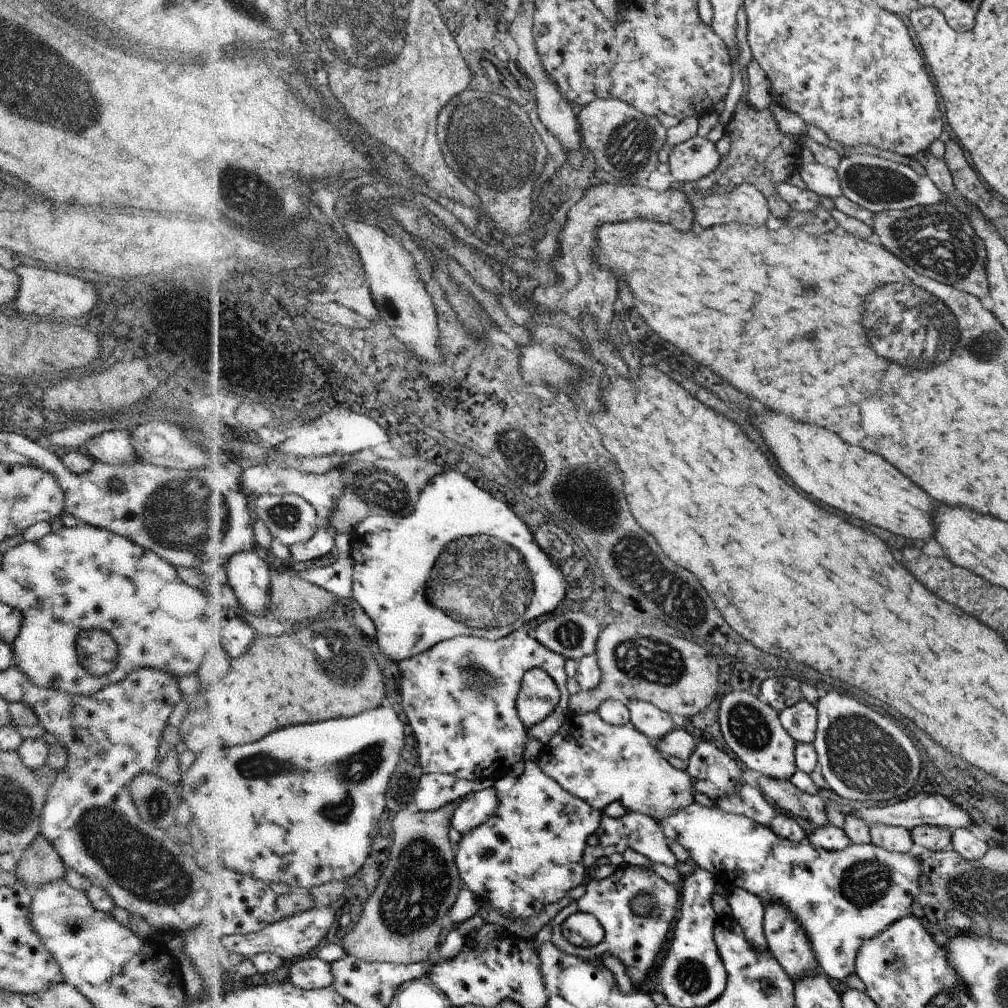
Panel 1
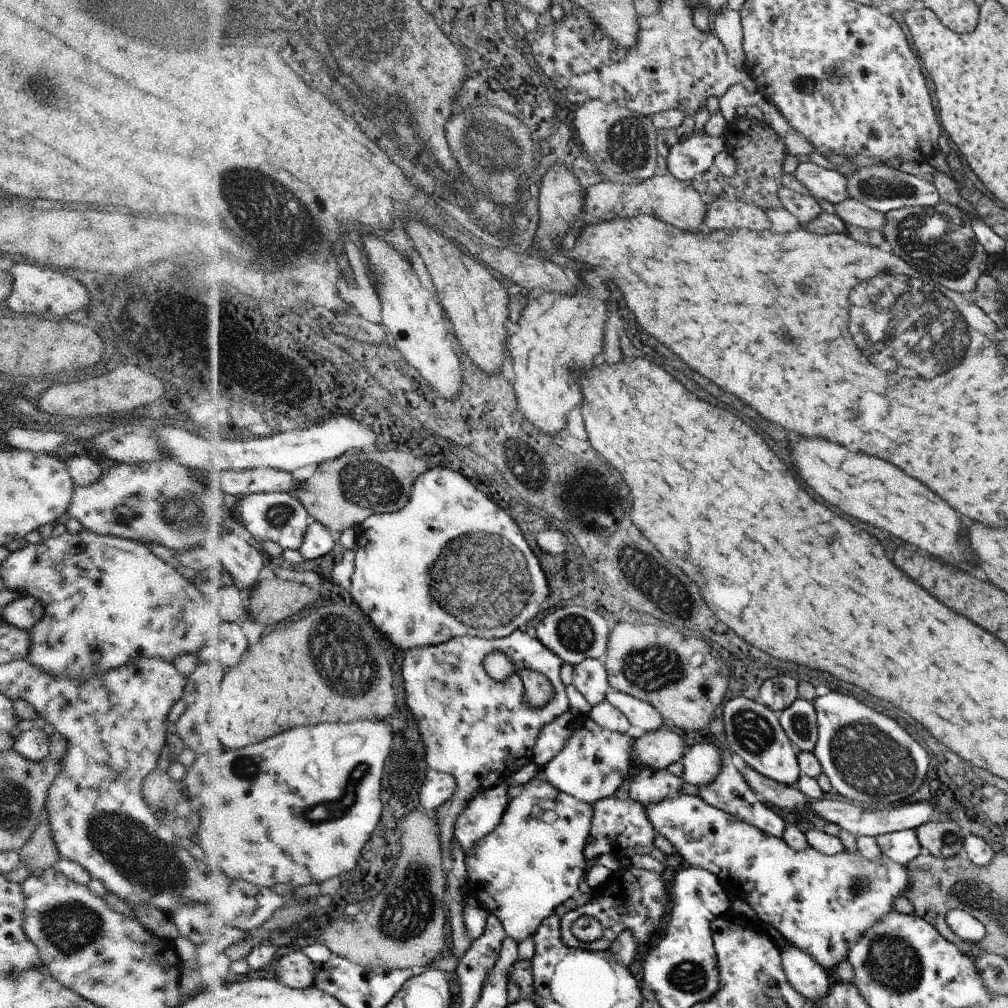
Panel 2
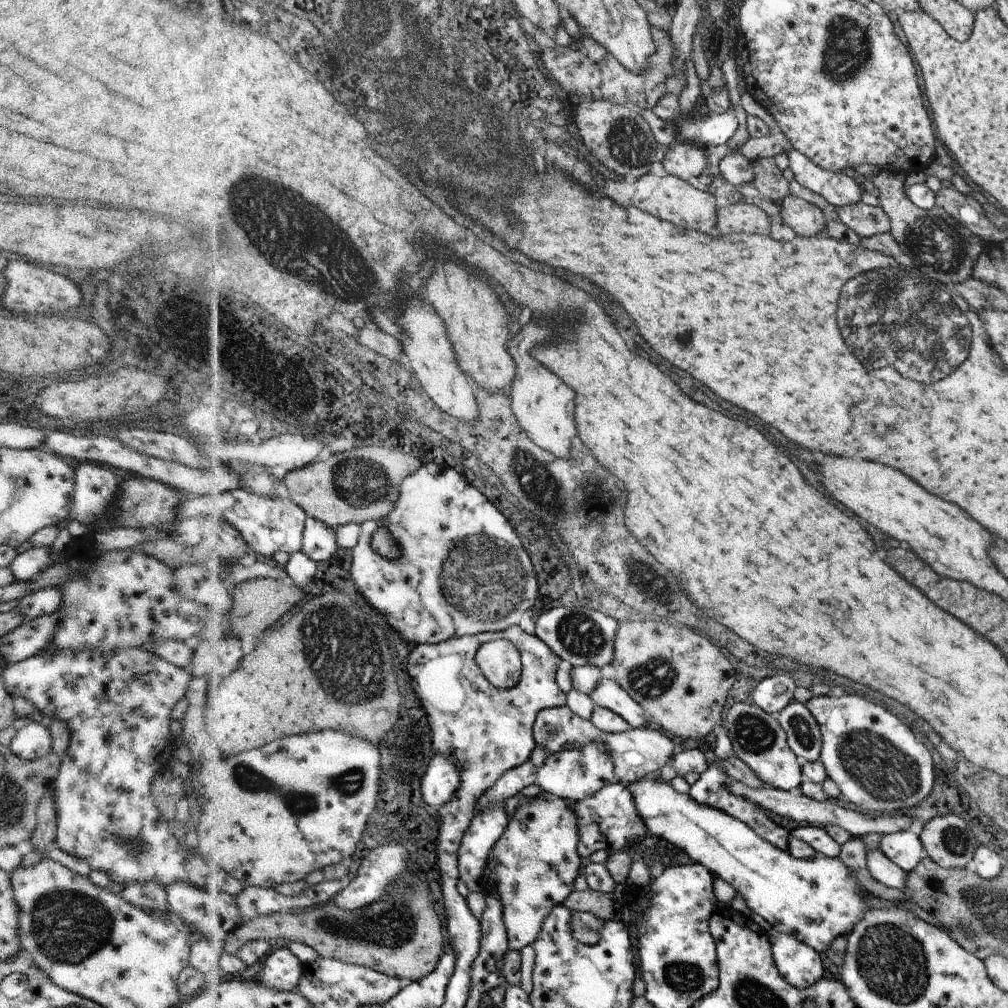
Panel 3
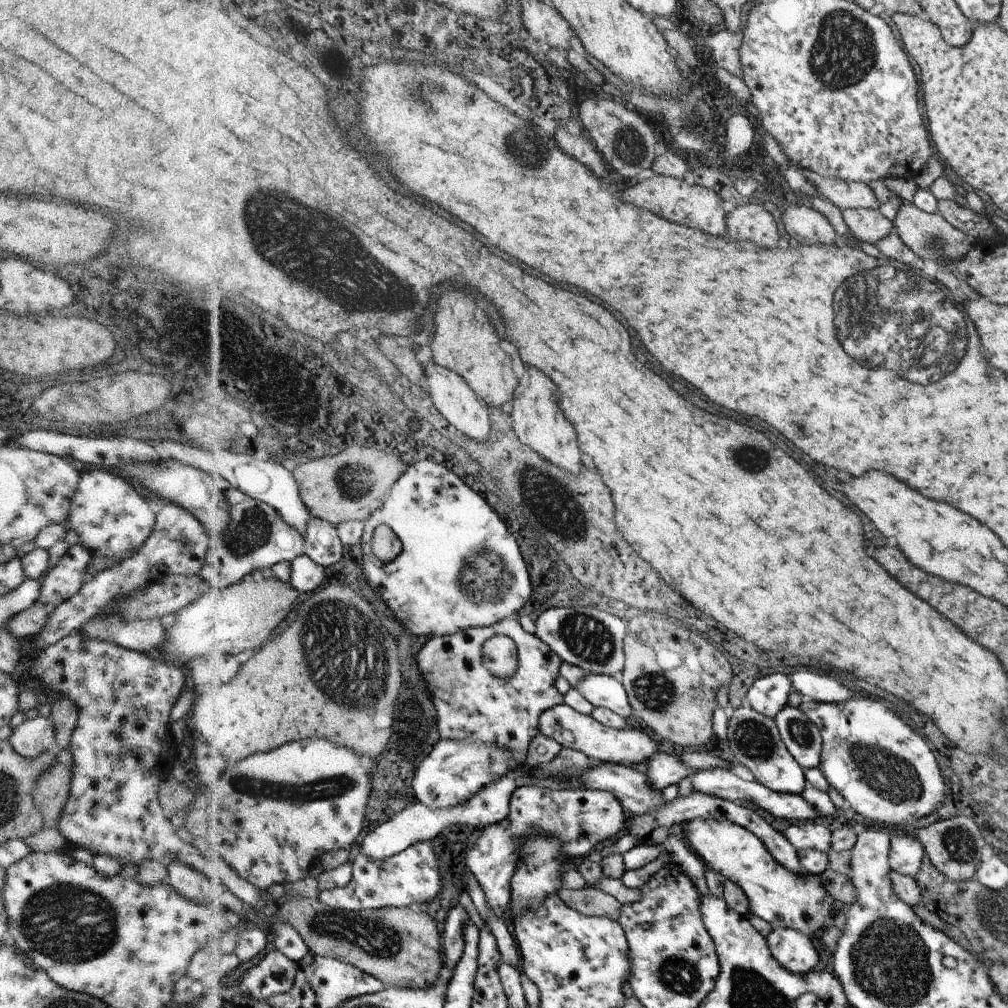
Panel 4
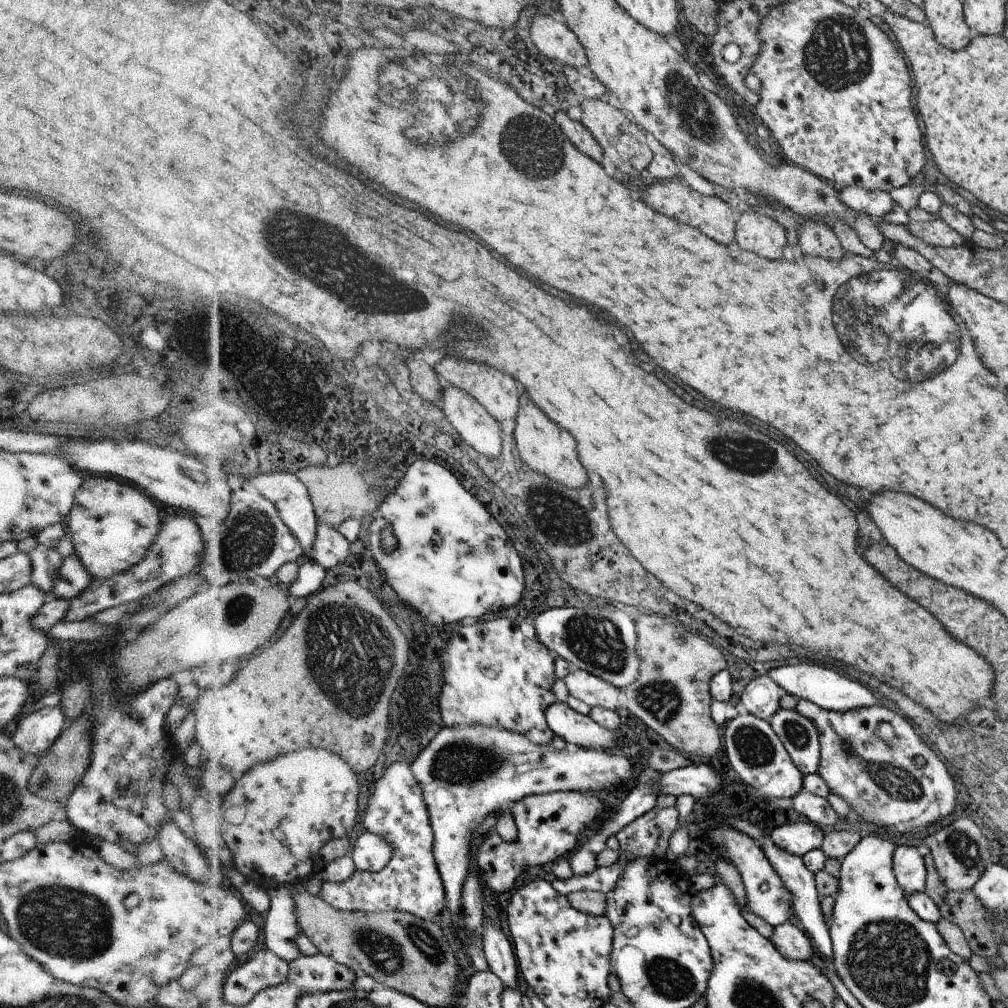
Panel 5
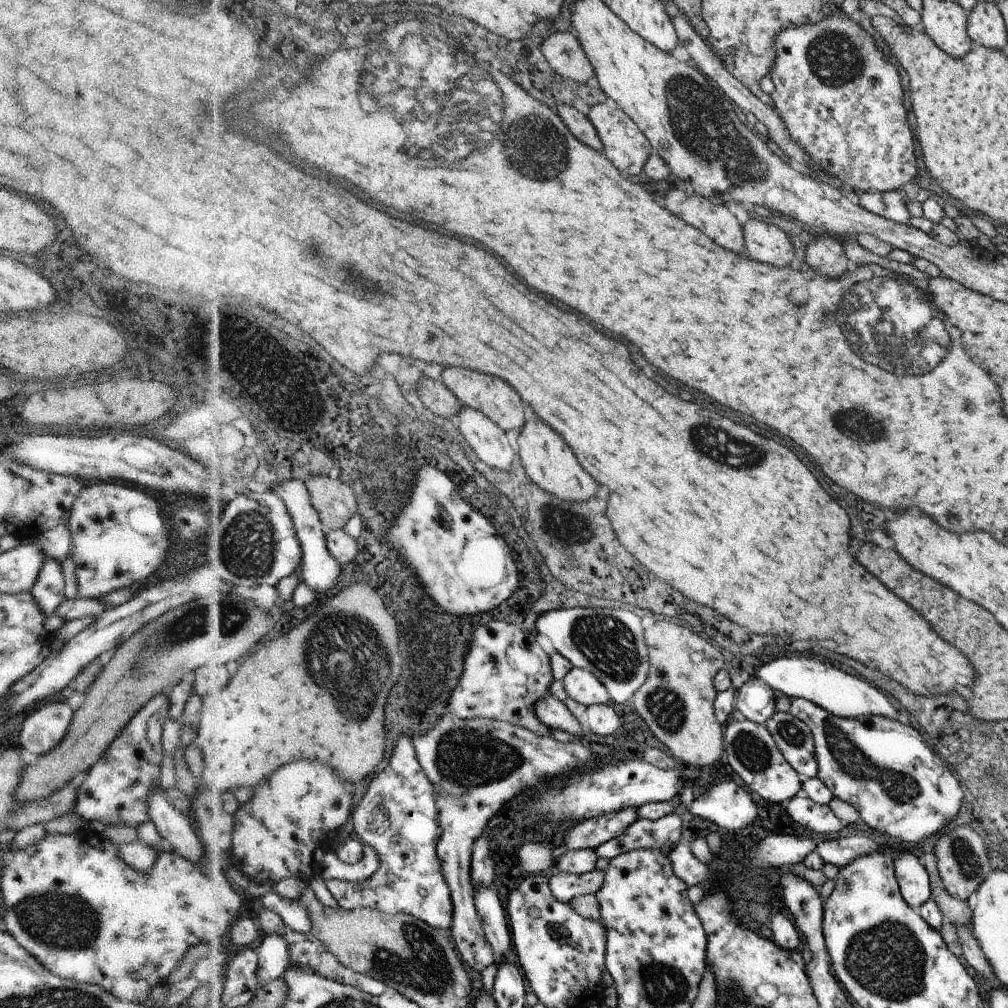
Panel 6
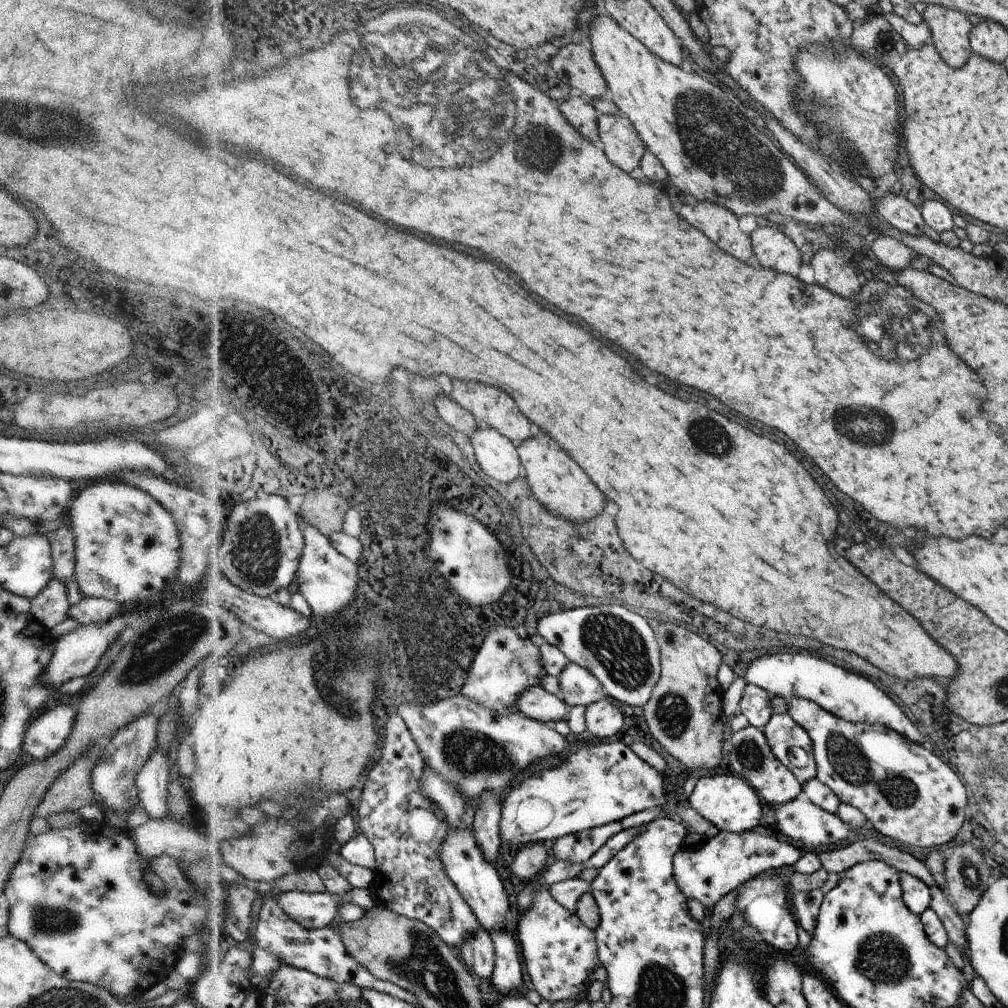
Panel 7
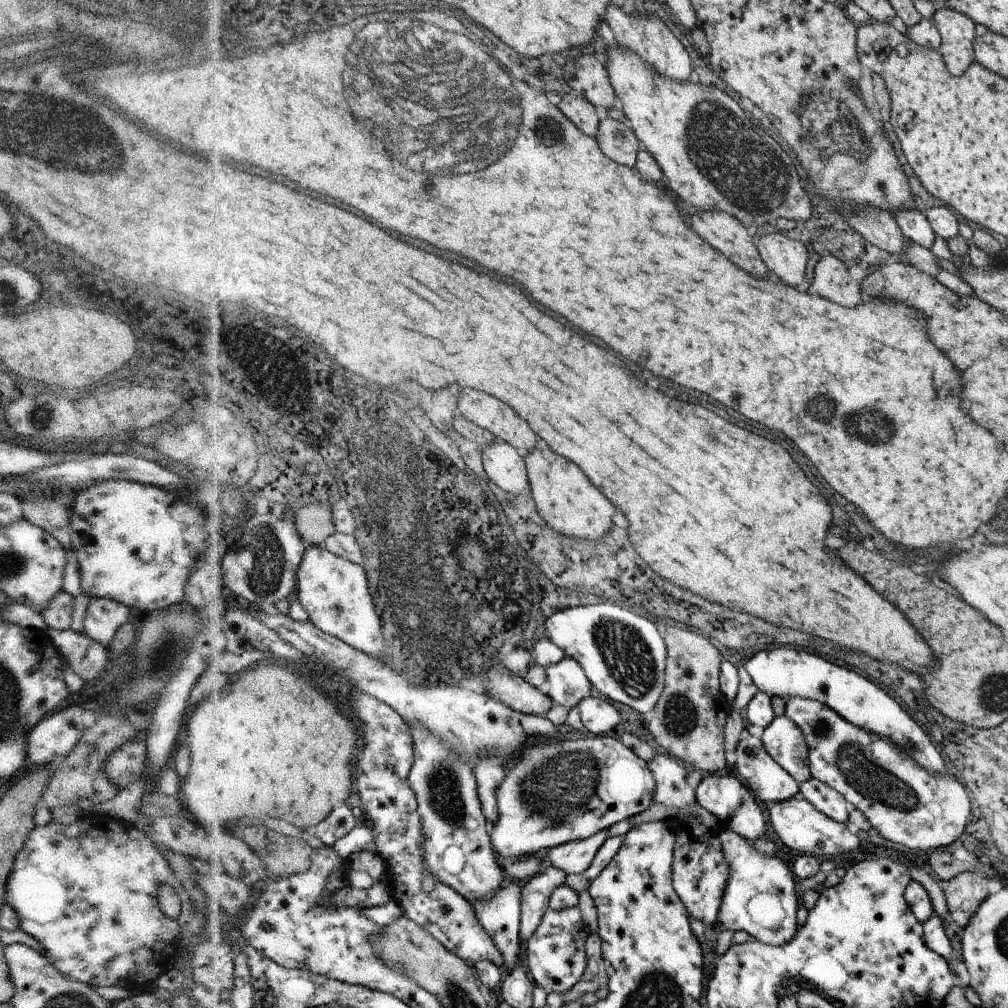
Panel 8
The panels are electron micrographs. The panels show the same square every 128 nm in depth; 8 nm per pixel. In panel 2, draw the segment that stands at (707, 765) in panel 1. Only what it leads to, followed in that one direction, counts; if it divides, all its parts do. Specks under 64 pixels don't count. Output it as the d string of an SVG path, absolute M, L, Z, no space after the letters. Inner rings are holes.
M700 742L687 748L680 760L685 782L710 786L722 768L722 750L711 742Z

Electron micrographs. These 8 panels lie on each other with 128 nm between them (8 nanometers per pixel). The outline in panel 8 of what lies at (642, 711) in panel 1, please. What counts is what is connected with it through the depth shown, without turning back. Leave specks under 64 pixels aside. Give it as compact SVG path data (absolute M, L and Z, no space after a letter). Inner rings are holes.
M566 656L556 665L545 668L544 690L554 705L570 710L590 696L591 683L584 668Z

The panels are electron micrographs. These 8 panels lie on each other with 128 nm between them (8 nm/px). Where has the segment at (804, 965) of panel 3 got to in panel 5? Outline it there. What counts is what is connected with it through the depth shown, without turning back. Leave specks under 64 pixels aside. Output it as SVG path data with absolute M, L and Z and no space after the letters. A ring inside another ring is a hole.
M787 922L777 925L770 940L786 959L808 961L811 958L810 940L794 924Z

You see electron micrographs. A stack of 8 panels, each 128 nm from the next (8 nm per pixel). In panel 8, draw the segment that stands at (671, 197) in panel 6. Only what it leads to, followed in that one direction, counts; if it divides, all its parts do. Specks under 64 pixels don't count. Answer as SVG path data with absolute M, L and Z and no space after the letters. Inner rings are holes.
M704 211L692 216L692 226L710 246L714 246L714 250L726 254L736 266L742 266L742 270L756 278L768 278L769 271L760 257L756 241L736 218L723 211Z

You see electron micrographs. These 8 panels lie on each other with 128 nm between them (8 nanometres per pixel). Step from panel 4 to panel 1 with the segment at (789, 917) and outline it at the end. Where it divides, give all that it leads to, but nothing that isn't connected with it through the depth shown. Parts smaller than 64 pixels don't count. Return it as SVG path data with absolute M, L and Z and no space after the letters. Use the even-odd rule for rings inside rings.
M694 801L685 809L679 809L674 811L669 816L662 818L658 822L661 827L662 833L665 835L667 841L678 842L684 849L688 851L692 862L700 869L710 871L717 876L718 881L721 881L726 888L733 890L734 888L744 888L748 892L752 892L754 896L758 896L763 904L772 904L772 902L780 902L782 906L786 906L794 918L798 920L798 924L806 930L806 936L810 940L810 946L814 948L814 954L817 955L818 963L820 964L820 970L822 973L828 974L830 978L836 978L837 980L844 981L850 978L850 974L855 973L857 954L861 950L861 946L869 941L870 938L874 938L877 934L884 932L890 925L898 922L904 917L908 917L911 914L911 908L914 901L917 900L917 896L921 893L921 874L922 874L922 862L918 860L918 856L911 852L894 852L886 850L880 846L870 844L854 844L842 848L842 850L826 850L825 852L814 847L808 840L798 842L790 842L789 839L782 838L781 836L774 834L774 831L768 826L762 826L761 823L754 822L754 819L747 816L735 815L732 813L723 812L719 808L706 808L698 802Z

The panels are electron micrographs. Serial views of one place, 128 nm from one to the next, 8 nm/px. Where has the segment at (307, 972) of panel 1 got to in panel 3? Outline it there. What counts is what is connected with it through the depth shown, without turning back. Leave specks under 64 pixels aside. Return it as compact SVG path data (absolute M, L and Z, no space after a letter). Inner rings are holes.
M283 947L274 951L266 960L258 981L274 990L296 991L304 976L304 962L290 950Z

